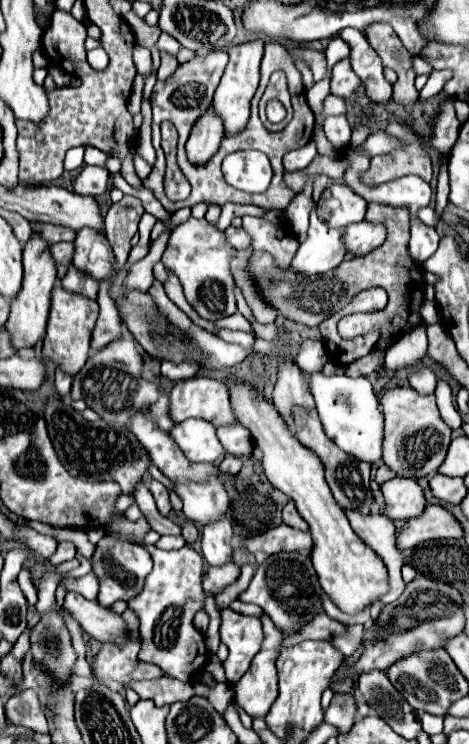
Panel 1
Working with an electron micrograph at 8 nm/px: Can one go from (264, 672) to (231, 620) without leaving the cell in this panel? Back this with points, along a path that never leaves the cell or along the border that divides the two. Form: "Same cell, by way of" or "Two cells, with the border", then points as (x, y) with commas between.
Two cells, with the border (233, 684), (237, 683), (245, 675), (248, 665), (250, 665), (260, 650), (260, 643), (263, 643), (264, 632), (260, 619)

